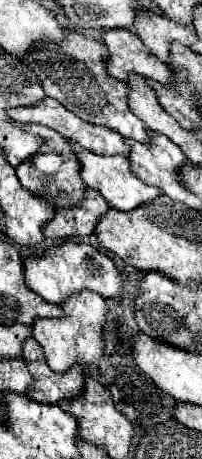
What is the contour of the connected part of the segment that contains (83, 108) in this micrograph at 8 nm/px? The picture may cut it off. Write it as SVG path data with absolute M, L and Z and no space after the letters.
M67 29L65 33L67 39L63 43L43 45L41 49L31 51L25 61L37 73L47 97L57 99L65 109L69 109L87 123L103 125L107 129L121 133L127 139L147 143L151 135L145 123L129 109L129 101L127 101L129 89L125 87L125 83L117 81L107 73L109 53L105 43L99 43L93 37L75 33L71 29Z

